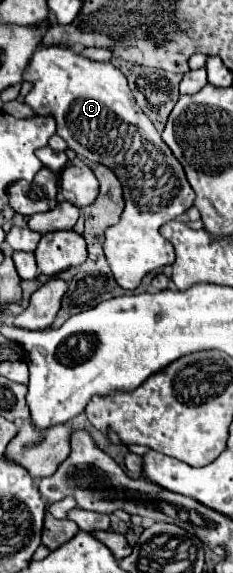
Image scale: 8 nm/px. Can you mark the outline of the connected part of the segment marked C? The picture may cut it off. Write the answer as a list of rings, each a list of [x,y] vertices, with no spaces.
[[[40,44],[32,54],[28,66],[24,68],[22,80],[28,80],[32,84],[32,90],[26,96],[26,104],[40,116],[52,116],[56,120],[56,132],[68,142],[68,148],[72,148],[80,158],[100,162],[112,168],[120,178],[126,208],[120,216],[120,222],[106,228],[104,256],[118,286],[124,290],[136,290],[146,274],[170,266],[174,260],[174,248],[166,238],[162,238],[160,226],[178,218],[194,204],[194,192],[186,180],[180,162],[168,150],[158,130],[152,126],[150,118],[136,104],[124,74],[110,62],[88,60],[86,56],[76,54],[68,46]]]

